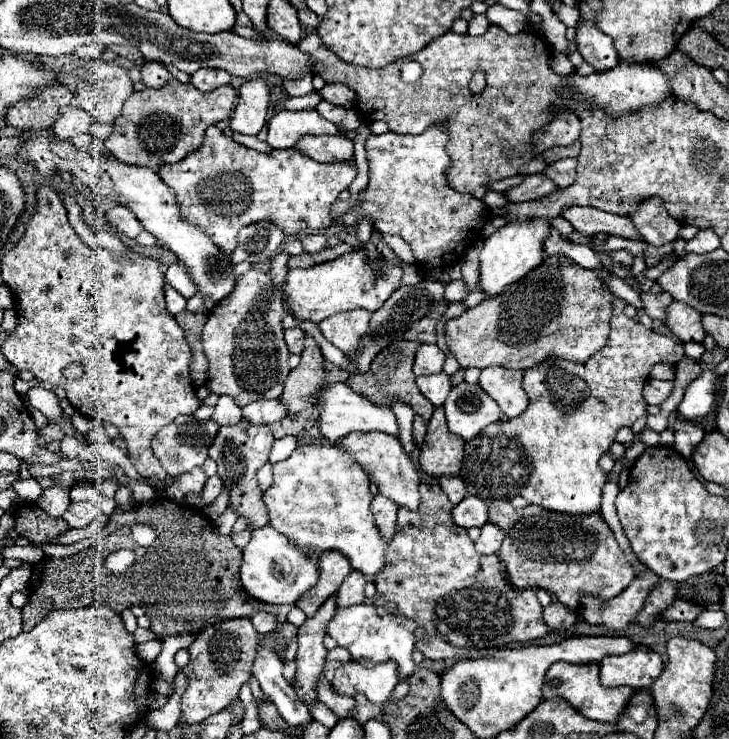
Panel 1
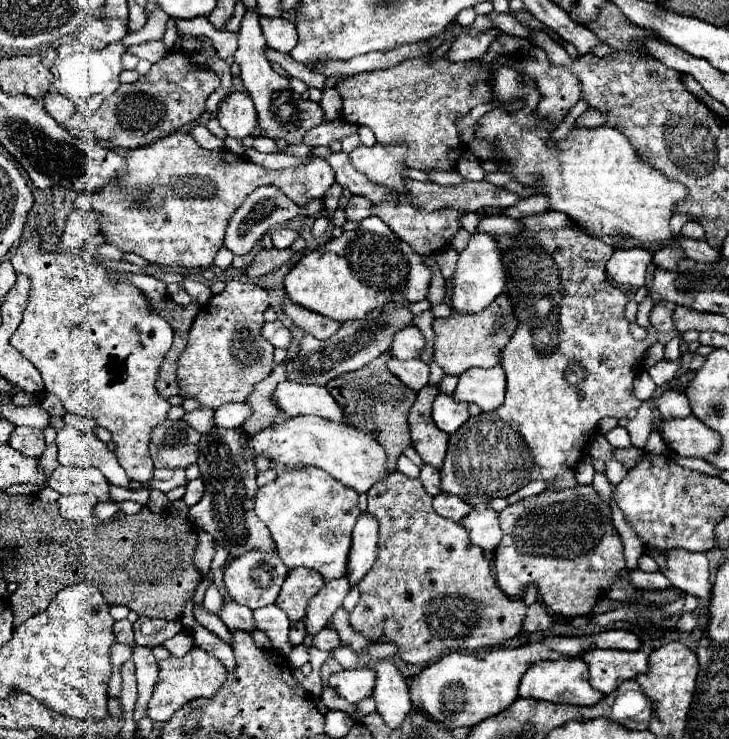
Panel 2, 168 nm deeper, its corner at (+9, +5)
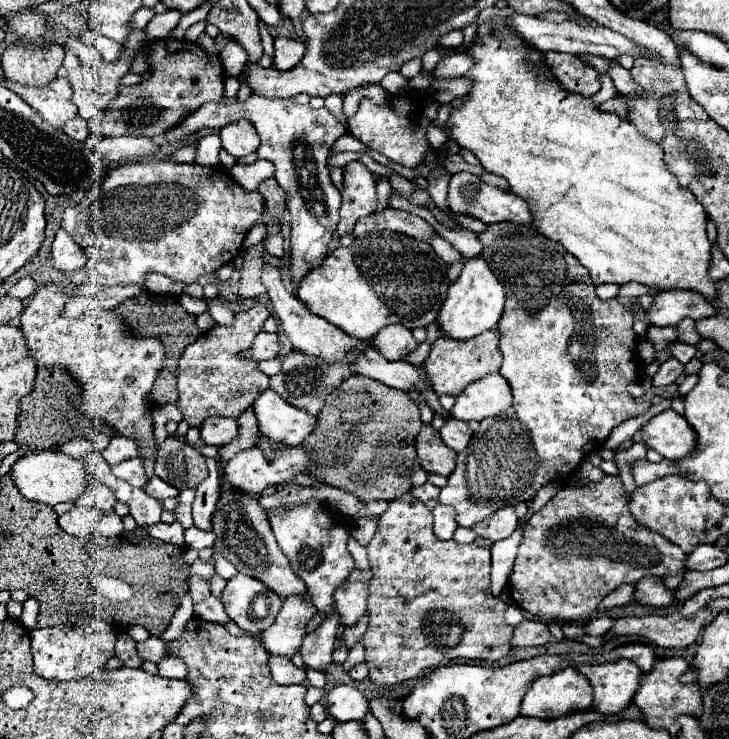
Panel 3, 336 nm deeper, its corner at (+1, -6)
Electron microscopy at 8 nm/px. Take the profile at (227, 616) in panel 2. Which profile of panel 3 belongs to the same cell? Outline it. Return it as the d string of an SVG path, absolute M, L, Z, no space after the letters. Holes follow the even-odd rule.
M214 595L206 597L204 601L194 603L194 615L204 619L204 621L214 621L214 623L220 623L220 625L224 625L228 621L228 615L226 615L220 599L216 599Z

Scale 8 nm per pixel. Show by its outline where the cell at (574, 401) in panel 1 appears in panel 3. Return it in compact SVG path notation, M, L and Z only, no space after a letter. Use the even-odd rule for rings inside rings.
M500 221L500 223L486 225L486 231L480 233L478 239L482 243L482 253L480 255L484 257L486 263L490 263L492 271L498 275L498 279L500 279L500 283L504 285L504 291L506 291L504 313L502 313L502 319L498 321L498 333L500 333L498 349L504 355L504 361L502 361L502 367L500 367L500 375L506 377L506 381L510 383L510 389L512 389L512 395L514 395L514 399L512 399L512 409L514 411L504 411L504 413L496 415L496 417L486 417L486 419L480 421L478 431L472 435L472 443L462 453L458 453L458 465L452 471L452 475L448 477L448 485L440 489L440 503L442 505L450 505L456 511L456 523L460 527L474 527L476 523L480 523L482 519L486 519L488 515L492 515L500 507L516 505L520 501L530 501L544 483L572 477L576 473L578 465L582 463L582 459L588 453L600 449L606 443L610 431L616 425L624 423L630 417L638 417L646 409L652 407L650 401L636 403L632 399L632 395L626 391L628 383L640 379L640 367L638 367L638 363L634 359L634 355L636 355L636 333L632 331L634 315L628 309L624 309L618 303L618 299L608 299L608 301L598 299L598 295L594 295L594 285L590 285L590 287L580 285L580 263L576 261L576 257L572 257L560 243L540 235L534 227L526 227L526 225L518 225L518 223L510 223L510 221Z

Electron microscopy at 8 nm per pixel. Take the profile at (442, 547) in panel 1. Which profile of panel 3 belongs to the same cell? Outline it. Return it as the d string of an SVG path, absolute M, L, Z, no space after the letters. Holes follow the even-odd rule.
M410 493L402 495L400 499L394 499L384 515L380 515L378 521L378 531L368 543L368 553L370 553L370 563L372 563L372 581L370 581L370 595L368 595L368 631L364 633L364 645L366 645L366 665L370 671L370 681L374 681L378 687L388 689L396 683L408 681L418 677L422 669L436 669L440 665L450 665L452 659L480 659L480 661L498 661L500 657L510 653L510 639L512 639L512 627L504 621L504 611L506 603L490 593L490 551L476 547L474 543L460 545L456 541L440 541L436 535L432 535L432 513L422 505L412 499Z

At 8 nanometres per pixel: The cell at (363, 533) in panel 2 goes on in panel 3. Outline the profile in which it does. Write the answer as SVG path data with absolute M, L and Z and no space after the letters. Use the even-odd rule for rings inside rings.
M354 569L350 579L342 583L334 591L334 611L338 611L340 625L352 627L366 611L368 603L368 583L372 579L372 571Z

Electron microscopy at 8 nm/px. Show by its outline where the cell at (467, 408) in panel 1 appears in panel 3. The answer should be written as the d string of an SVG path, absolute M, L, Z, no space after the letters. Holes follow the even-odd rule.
M448 419L444 423L444 427L440 429L440 435L442 435L442 441L444 441L446 447L450 447L456 453L460 453L460 451L464 451L468 447L470 437L472 437L472 429L464 421Z

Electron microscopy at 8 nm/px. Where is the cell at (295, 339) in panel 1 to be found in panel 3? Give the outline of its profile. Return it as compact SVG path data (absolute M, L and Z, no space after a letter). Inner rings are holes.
M258 333L254 337L254 343L250 349L242 351L240 357L244 359L256 359L256 361L264 361L264 359L274 359L278 357L278 351L280 351L280 341L278 341L278 335L276 333Z

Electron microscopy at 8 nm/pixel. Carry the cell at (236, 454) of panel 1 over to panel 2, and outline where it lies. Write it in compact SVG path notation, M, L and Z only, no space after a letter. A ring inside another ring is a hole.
M212 428L198 444L196 464L202 470L206 492L202 500L190 508L188 518L198 528L208 530L216 540L220 540L228 548L230 556L240 556L242 552L248 552L248 548L276 550L266 524L254 512L254 496L258 486L250 436L242 430Z

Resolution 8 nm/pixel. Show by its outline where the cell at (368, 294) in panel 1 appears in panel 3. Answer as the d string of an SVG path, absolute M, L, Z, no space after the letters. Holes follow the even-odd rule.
M370 231L364 237L356 237L350 247L336 247L334 251L330 251L324 263L318 269L310 271L302 281L298 297L314 315L330 321L344 333L356 339L372 339L372 335L376 335L380 327L386 327L390 323L402 323L408 329L430 325L438 317L438 311L444 303L444 291L448 291L450 287L446 271L448 263L444 267L444 261L432 251L428 243L394 231Z

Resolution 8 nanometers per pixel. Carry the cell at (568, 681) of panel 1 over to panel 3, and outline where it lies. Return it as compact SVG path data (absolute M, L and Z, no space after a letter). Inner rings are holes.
M568 667L556 675L536 679L536 683L528 689L528 693L522 699L520 715L538 717L538 719L556 719L556 717L562 717L574 711L584 711L584 709L592 709L592 685L588 683L588 679L584 679L584 675Z

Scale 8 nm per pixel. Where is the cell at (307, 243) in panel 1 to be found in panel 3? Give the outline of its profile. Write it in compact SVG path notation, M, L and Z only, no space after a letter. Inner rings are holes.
M274 233L274 235L266 235L264 239L264 247L270 255L274 257L284 257L284 247L282 247L282 235Z

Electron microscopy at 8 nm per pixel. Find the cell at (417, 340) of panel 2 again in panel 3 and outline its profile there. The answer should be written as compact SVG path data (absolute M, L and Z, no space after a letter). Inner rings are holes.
M388 325L372 337L372 347L388 361L398 361L416 349L416 341L412 337L412 331L408 331L406 327Z

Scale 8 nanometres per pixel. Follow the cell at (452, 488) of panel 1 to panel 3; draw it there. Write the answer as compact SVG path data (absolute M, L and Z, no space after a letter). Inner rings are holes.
M424 483L424 485L420 485L420 487L412 487L410 489L410 493L418 499L418 501L422 501L428 509L434 509L436 505L438 505L438 487L436 485L432 485L432 483Z

